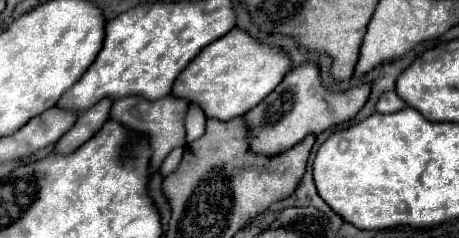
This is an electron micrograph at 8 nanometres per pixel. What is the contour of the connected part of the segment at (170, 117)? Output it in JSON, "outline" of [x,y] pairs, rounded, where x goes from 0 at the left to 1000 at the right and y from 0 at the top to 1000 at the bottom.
{"outline":[[[281,399],[281,408],[264,408],[264,416],[246,424],[242,500],[264,508],[272,534],[290,542],[294,559],[325,567],[325,584],[329,584],[325,601],[329,601],[329,626],[333,626],[329,727],[338,727],[368,634],[377,634],[381,618],[399,618],[403,609],[399,492],[403,492],[403,458],[407,450],[412,450],[412,424],[394,416],[394,408],[381,408],[381,399],[359,399],[359,408],[338,416],[338,424],[325,424],[325,416],[307,408],[307,399]]]}

